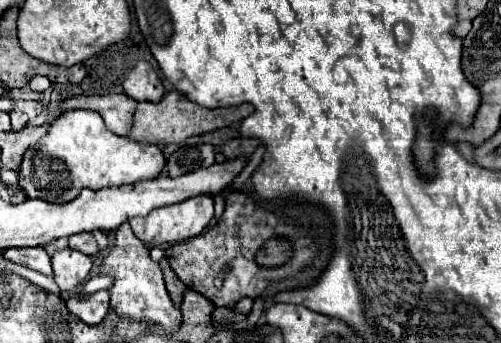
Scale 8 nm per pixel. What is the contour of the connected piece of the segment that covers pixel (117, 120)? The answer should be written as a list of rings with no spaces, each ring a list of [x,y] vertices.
[[[107,94],[107,96],[73,96],[65,98],[59,106],[59,112],[65,110],[75,110],[75,108],[85,108],[85,110],[95,110],[103,116],[107,128],[119,136],[125,136],[131,128],[131,118],[137,102],[131,100],[125,94]]]

